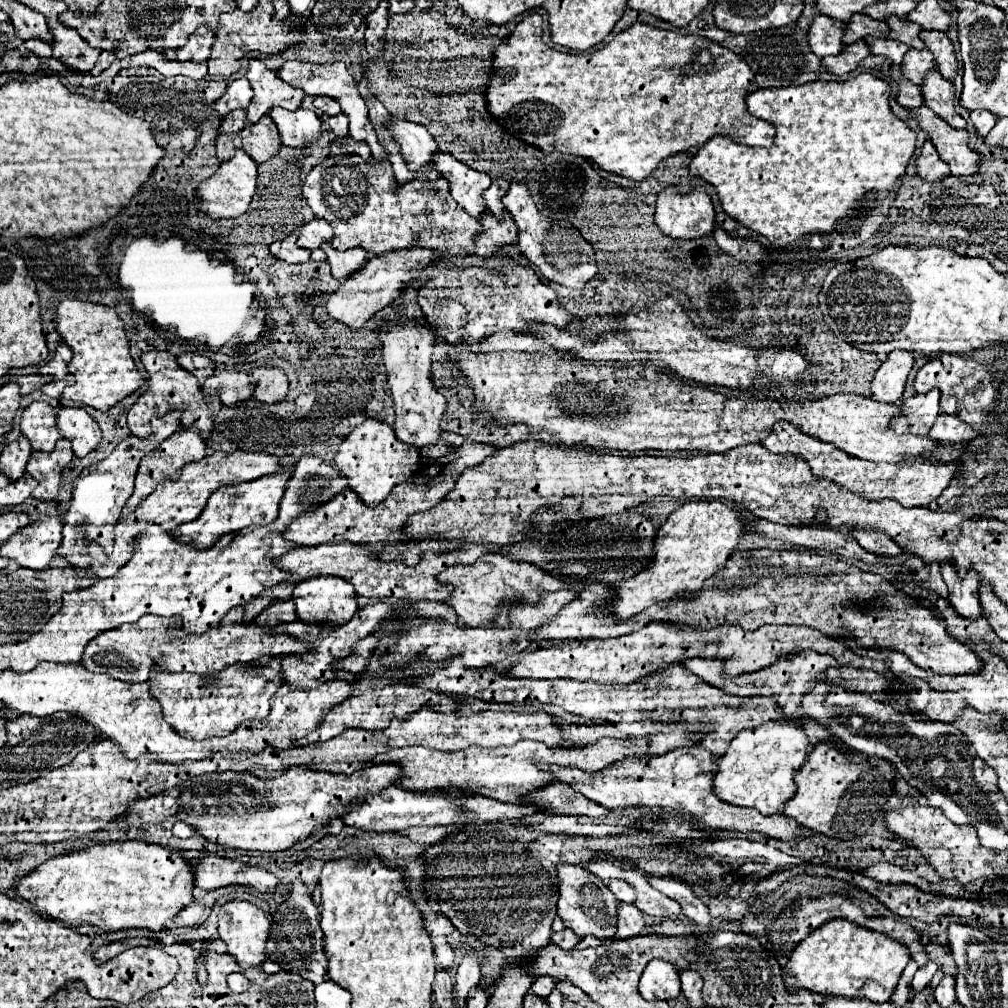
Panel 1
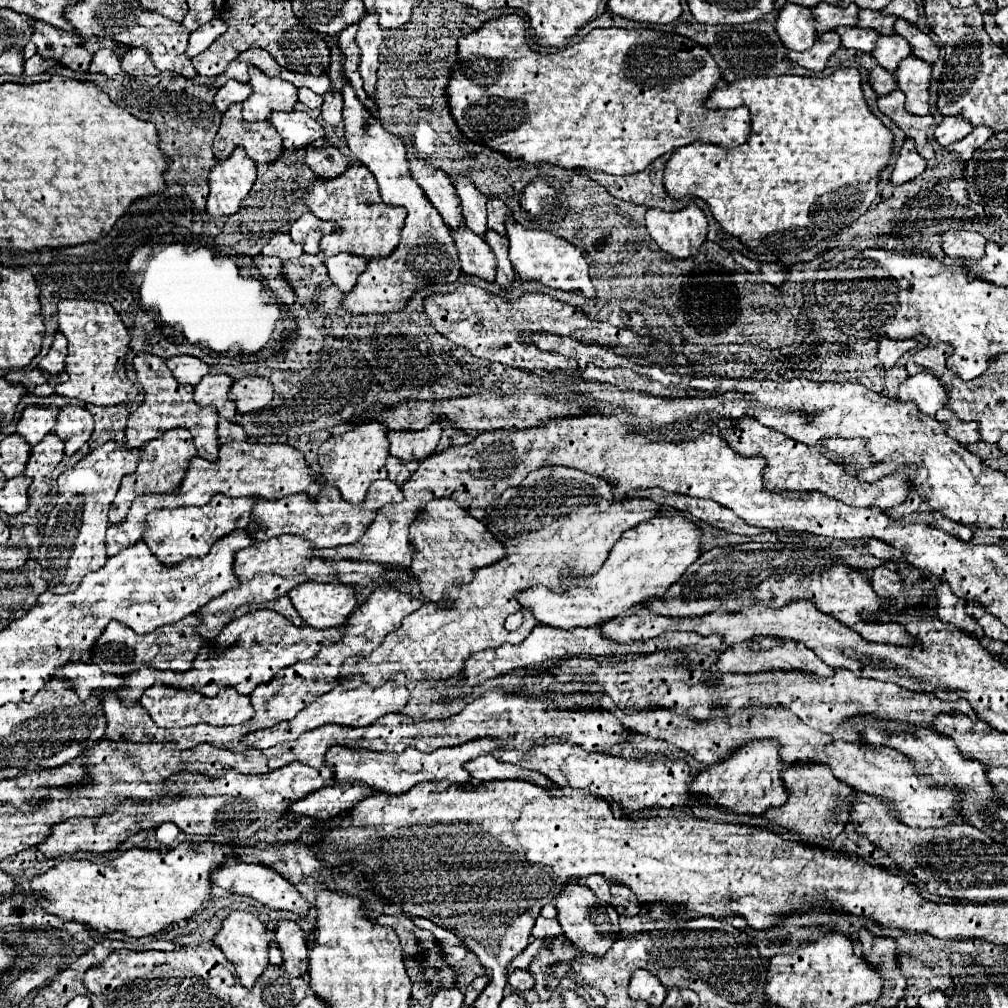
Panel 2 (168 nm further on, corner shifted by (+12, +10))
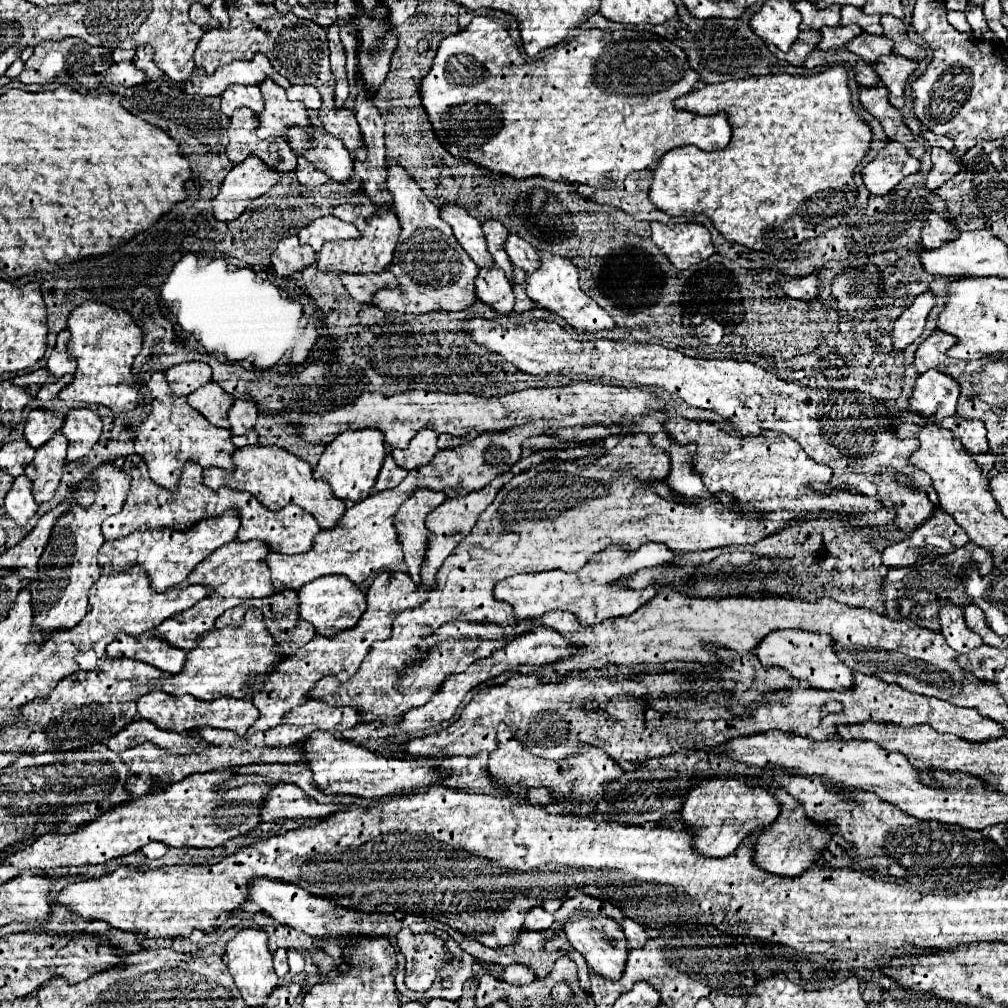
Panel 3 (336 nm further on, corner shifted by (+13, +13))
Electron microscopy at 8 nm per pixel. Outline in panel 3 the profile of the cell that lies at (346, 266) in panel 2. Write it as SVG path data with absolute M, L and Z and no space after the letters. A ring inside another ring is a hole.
M380 272L380 274L340 274L348 294L360 302L360 304L370 304L372 294L380 288L396 288L398 282L390 272Z

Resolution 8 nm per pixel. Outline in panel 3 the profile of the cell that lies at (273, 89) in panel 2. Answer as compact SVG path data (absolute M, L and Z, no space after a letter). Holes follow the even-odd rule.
M266 78L260 84L262 96L264 96L264 110L256 114L258 128L256 134L264 140L270 136L282 136L286 138L288 126L304 126L308 128L308 112L302 102L290 102L286 98L286 90L280 88L272 78Z

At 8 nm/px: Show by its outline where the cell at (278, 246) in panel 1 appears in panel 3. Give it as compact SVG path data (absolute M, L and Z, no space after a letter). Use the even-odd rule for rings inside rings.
M288 236L278 242L272 252L272 268L278 276L290 276L296 270L302 270L314 264L316 252L310 246L300 246L296 236Z

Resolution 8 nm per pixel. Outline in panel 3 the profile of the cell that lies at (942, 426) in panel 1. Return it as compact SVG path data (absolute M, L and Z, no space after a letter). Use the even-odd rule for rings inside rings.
M948 416L948 418L944 418L940 422L940 426L950 428L954 432L954 438L958 438L970 454L988 450L984 422L980 422L980 420L964 420L964 418L958 418L958 416Z

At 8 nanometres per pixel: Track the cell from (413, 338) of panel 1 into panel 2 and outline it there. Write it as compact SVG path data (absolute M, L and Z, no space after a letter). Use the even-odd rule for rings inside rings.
M441 423L429 425L417 433L387 433L389 455L401 461L423 461L435 453L441 437Z

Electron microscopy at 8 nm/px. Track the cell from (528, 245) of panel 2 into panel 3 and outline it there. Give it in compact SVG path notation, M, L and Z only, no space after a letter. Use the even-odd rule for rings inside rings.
M536 250L536 252L540 254L540 266L532 274L526 274L524 290L534 302L538 302L538 306L544 306L560 314L562 318L566 318L566 322L572 324L576 332L596 332L604 328L614 328L614 320L610 318L610 314L602 306L598 306L594 300L590 300L590 296L580 288L578 284L580 270L572 264L570 258L548 254L544 250Z

